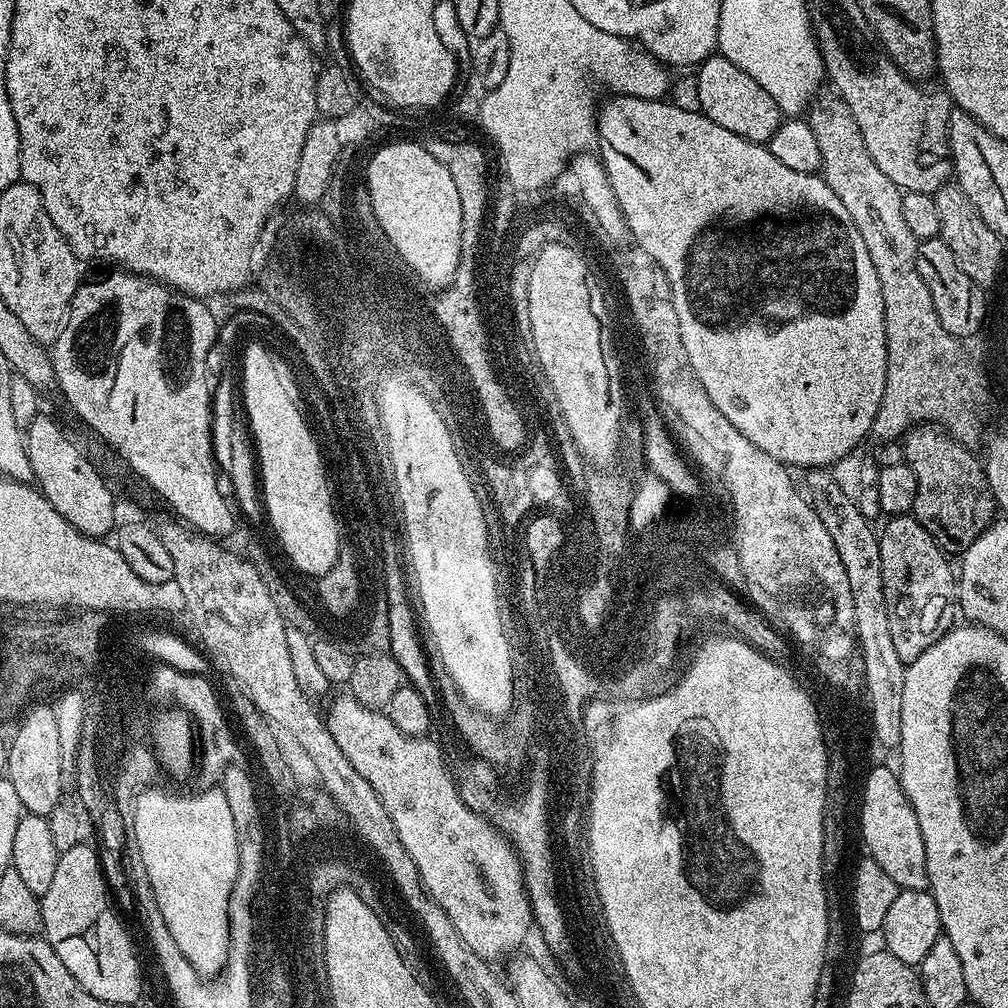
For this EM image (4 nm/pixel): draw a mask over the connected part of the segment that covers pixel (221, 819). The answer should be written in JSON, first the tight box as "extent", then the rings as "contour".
{"extent":[130,787,239,978],"contour":[[[219,787],[194,792],[167,792],[164,788],[148,788],[141,794],[136,802],[136,813],[130,816],[130,836],[134,846],[142,854],[142,866],[144,874],[150,878],[150,886],[154,890],[154,898],[157,900],[158,910],[162,910],[162,918],[165,926],[170,930],[170,938],[178,942],[178,950],[194,966],[194,970],[201,977],[216,978],[224,971],[228,954],[228,903],[231,891],[234,890],[234,882],[239,872],[238,834],[234,830],[234,817],[230,814],[230,805],[226,802],[226,794]]]}

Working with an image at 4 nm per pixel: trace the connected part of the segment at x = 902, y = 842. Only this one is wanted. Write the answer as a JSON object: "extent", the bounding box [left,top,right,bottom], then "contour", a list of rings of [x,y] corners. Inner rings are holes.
{"extent":[858,766,928,892],"contour":[[[885,766],[870,767],[862,780],[858,799],[860,836],[868,847],[867,855],[906,892],[922,892],[928,887],[926,846],[918,826],[918,814],[910,806],[900,785],[900,777]]]}

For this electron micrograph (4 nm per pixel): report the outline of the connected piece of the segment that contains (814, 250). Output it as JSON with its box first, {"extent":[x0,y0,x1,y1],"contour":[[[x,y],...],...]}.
{"extent":[598,94,886,470],"contour":[[[617,94],[611,98],[613,100],[601,112],[600,109],[598,112],[599,158],[603,161],[606,174],[610,178],[610,186],[614,186],[614,198],[618,198],[618,206],[622,210],[624,221],[630,226],[636,241],[645,246],[646,254],[658,261],[658,266],[672,283],[674,307],[678,313],[680,328],[682,329],[682,346],[688,348],[690,362],[696,364],[698,381],[706,390],[710,402],[714,402],[714,406],[718,406],[718,410],[722,410],[722,414],[726,414],[726,418],[734,426],[734,430],[741,432],[754,446],[758,446],[758,450],[762,450],[779,464],[791,466],[793,469],[802,468],[801,470],[827,469],[835,460],[840,460],[847,452],[854,451],[863,442],[864,435],[867,437],[871,433],[872,423],[882,402],[882,394],[886,390],[886,326],[884,325],[884,307],[882,306],[882,286],[878,282],[878,274],[874,274],[874,262],[870,262],[870,254],[866,254],[866,242],[862,242],[862,234],[858,234],[846,206],[842,206],[842,202],[838,202],[834,190],[830,190],[830,186],[826,186],[823,175],[798,174],[798,170],[789,170],[788,167],[782,166],[782,162],[778,162],[778,158],[774,158],[774,154],[770,154],[768,147],[738,138],[738,134],[730,134],[730,130],[718,126],[718,122],[710,122],[710,118],[706,118],[701,111],[682,110],[679,103],[668,104],[669,102],[664,100],[643,100],[642,98]]]}

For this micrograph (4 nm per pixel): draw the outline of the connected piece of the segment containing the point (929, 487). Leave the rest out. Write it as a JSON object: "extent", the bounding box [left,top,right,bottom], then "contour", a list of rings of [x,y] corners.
{"extent":[902,426,998,554],"contour":[[[936,426],[909,428],[902,437],[902,445],[904,463],[910,466],[910,470],[914,470],[914,478],[918,478],[918,494],[914,498],[911,515],[931,534],[937,547],[948,554],[963,554],[974,542],[974,538],[988,529],[998,512],[983,463],[967,445],[961,444],[953,436],[949,436],[947,431]]]}

